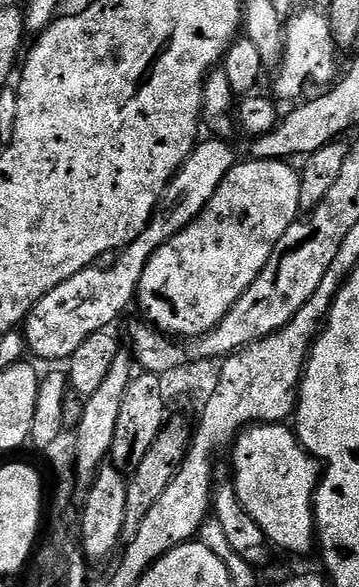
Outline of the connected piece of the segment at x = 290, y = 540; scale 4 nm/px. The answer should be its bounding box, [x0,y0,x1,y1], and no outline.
[233,423,321,552]

